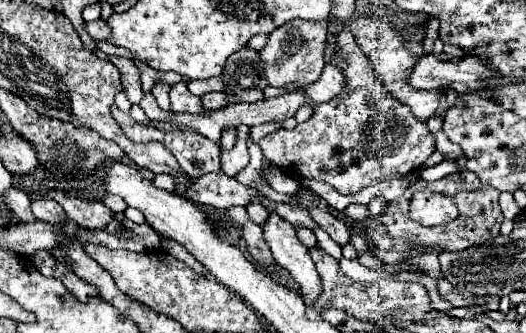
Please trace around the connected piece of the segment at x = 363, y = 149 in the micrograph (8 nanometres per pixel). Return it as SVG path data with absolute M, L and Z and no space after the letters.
M349 29L337 35L337 43L341 45L341 55L349 59L347 63L339 63L341 71L347 75L343 95L337 95L327 105L315 107L311 119L299 123L295 129L269 133L259 145L265 159L275 167L325 181L339 193L349 195L415 171L435 151L435 137L429 133L427 123L419 123L419 119L409 113L409 107L391 99L383 83L377 81L369 59L363 55Z

